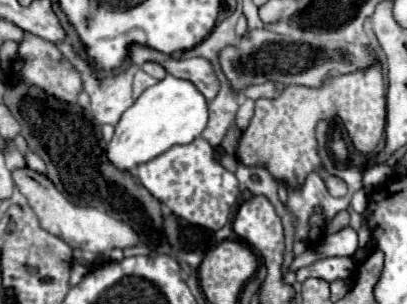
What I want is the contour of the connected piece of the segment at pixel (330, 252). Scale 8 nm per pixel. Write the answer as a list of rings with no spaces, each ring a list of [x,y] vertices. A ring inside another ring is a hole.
[[[343,228],[335,234],[329,234],[323,238],[323,242],[317,246],[317,248],[307,248],[301,256],[297,256],[289,270],[299,270],[303,266],[309,266],[321,258],[327,258],[327,256],[353,256],[355,250],[357,250],[357,232],[353,228]]]

